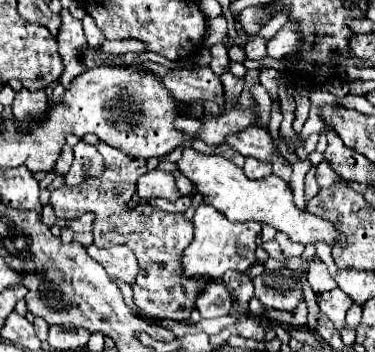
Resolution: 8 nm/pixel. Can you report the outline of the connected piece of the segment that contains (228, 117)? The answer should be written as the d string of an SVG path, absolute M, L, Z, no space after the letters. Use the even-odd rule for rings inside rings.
M257 69L245 73L245 77L243 77L245 89L243 89L243 93L239 97L239 107L235 107L231 111L225 111L219 117L213 117L211 113L203 115L205 125L199 131L199 137L205 143L223 145L229 135L239 135L243 129L257 123L257 103L255 103L249 89L259 83L259 73L261 71L257 71Z

